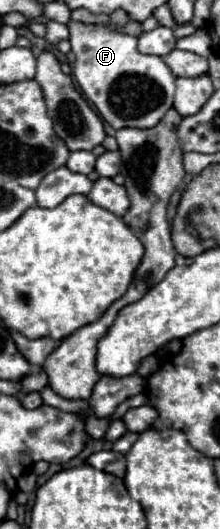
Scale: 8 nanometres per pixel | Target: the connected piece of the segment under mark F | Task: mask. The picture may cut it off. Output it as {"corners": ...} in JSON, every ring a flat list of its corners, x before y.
{"corners":[[69,21,69,43,71,51,77,59,72,64,72,75,85,97,97,107,99,115,117,131,123,127,133,129,151,129,155,127,163,115,173,107,175,93,175,77,165,61,157,55,141,55,137,51,137,37,111,33,105,25,85,25,77,21]]}

